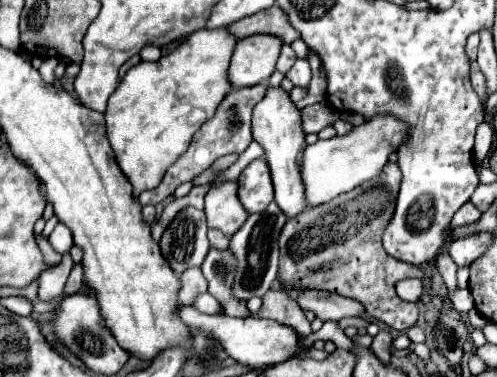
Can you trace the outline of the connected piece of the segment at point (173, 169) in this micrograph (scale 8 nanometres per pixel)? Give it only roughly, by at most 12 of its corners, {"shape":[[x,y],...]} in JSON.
{"shape":[[264,84],[234,88],[140,204],[158,204],[214,160],[252,142]]}

